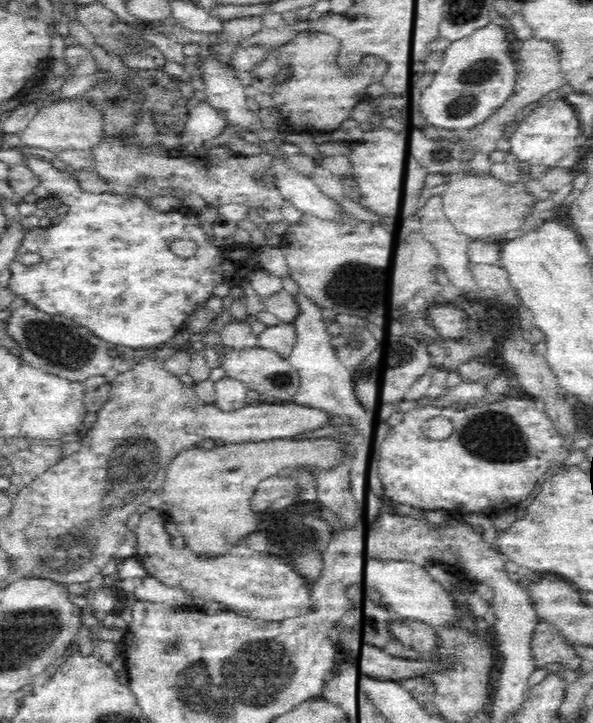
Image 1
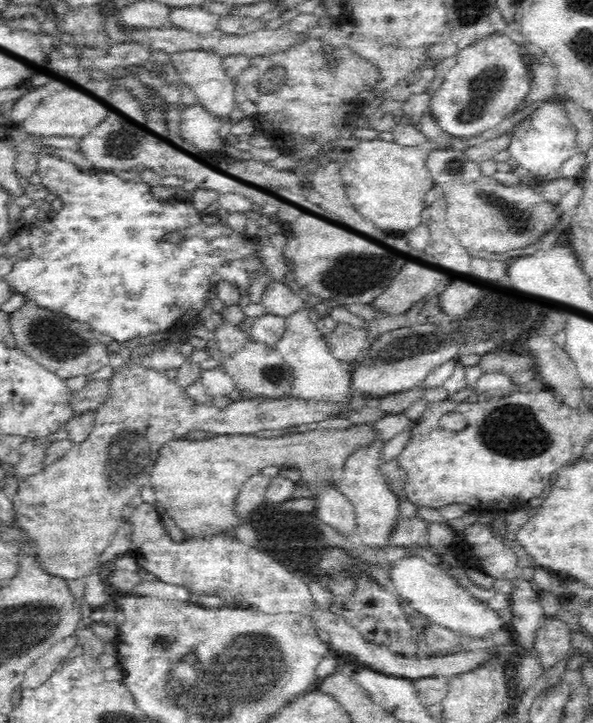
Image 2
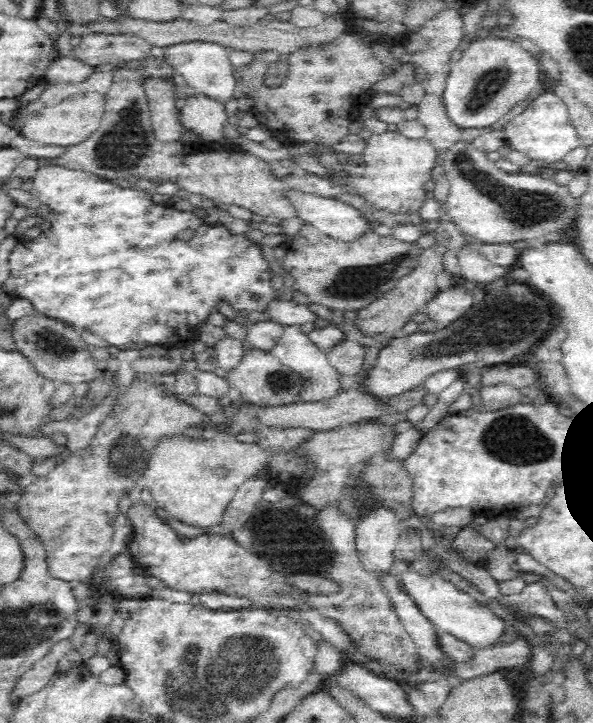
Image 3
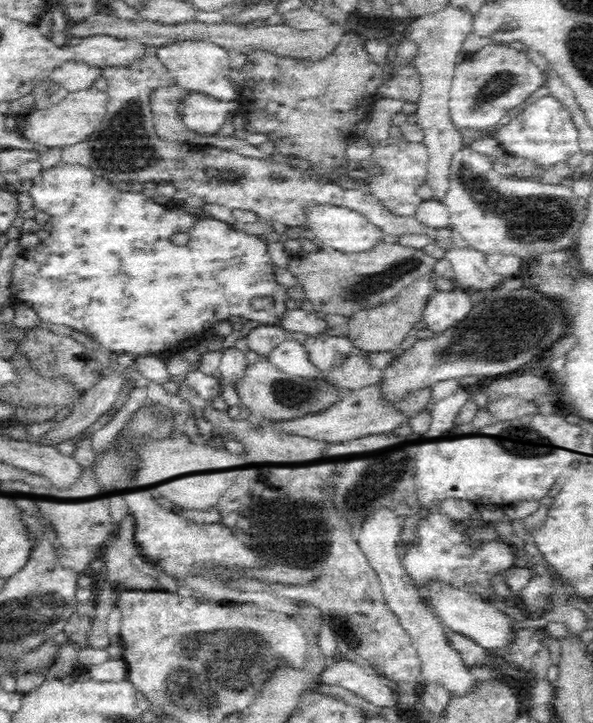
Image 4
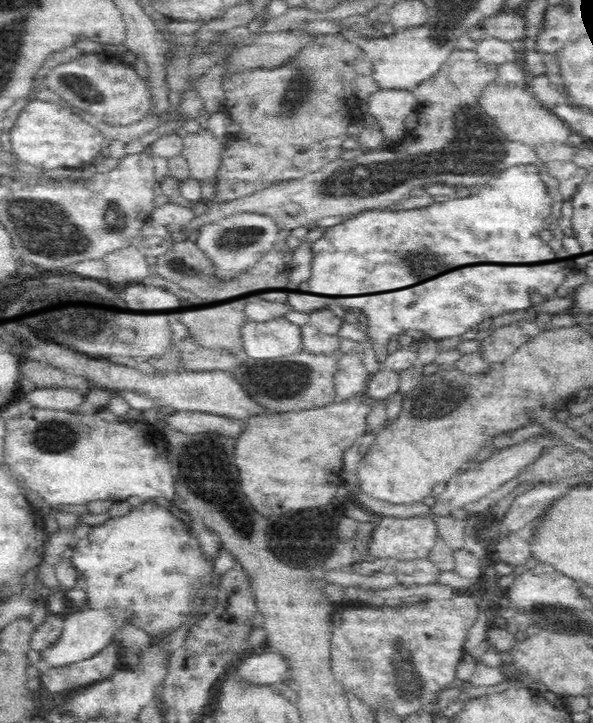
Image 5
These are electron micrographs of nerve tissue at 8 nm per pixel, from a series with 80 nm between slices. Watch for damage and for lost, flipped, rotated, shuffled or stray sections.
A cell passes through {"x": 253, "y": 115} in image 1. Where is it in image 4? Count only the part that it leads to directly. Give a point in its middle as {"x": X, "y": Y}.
{"x": 204, "y": 67}

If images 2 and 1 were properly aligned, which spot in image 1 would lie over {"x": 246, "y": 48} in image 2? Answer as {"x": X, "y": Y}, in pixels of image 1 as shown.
{"x": 255, "y": 43}

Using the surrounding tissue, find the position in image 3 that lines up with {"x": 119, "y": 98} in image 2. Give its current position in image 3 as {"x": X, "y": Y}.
{"x": 124, "y": 88}

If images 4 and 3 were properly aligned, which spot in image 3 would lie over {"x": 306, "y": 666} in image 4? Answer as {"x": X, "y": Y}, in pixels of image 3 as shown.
{"x": 306, "y": 670}

